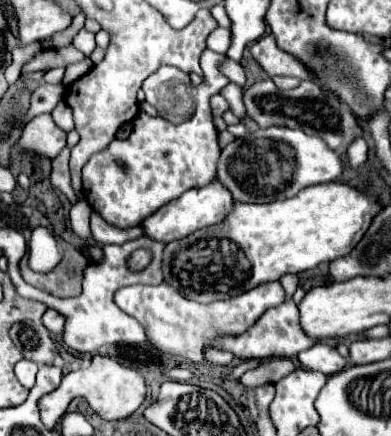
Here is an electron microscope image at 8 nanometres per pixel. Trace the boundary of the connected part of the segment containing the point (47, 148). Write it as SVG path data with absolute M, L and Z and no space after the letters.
M50 113L38 115L38 117L34 117L26 125L18 145L24 151L30 151L30 153L54 159L64 149L64 145L66 145L66 131L62 131L52 121Z

